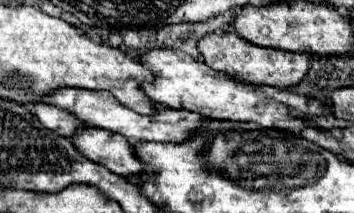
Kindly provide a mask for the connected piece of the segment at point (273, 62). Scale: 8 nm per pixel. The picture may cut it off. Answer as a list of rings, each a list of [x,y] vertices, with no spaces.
[[[223,33],[223,35],[205,35],[199,41],[199,53],[203,55],[205,63],[211,69],[217,69],[219,73],[225,73],[233,77],[235,81],[243,83],[255,83],[255,85],[271,85],[277,89],[287,89],[291,85],[297,85],[307,69],[309,69],[309,55],[307,53],[291,53],[291,51],[273,51],[265,47],[257,47],[245,39],[241,39],[235,33]]]

